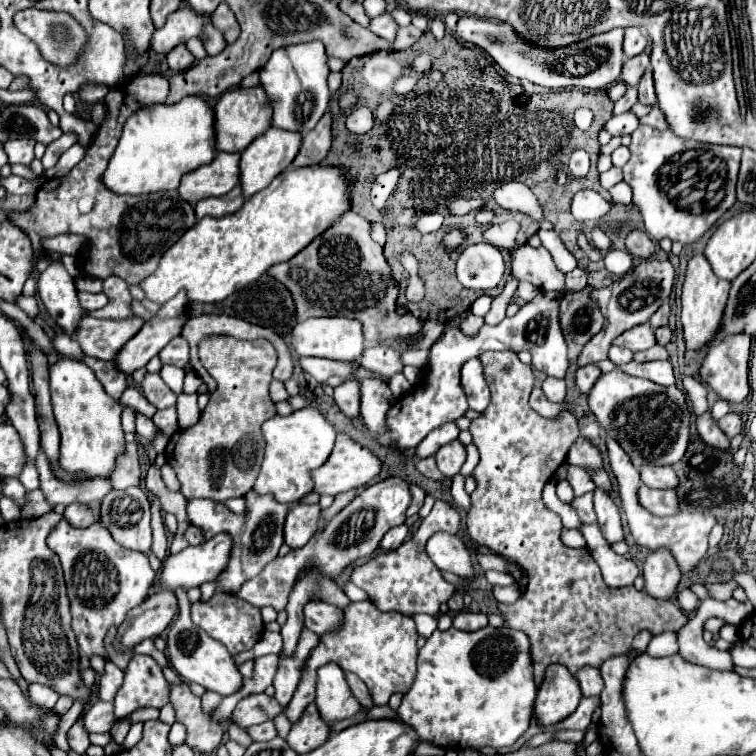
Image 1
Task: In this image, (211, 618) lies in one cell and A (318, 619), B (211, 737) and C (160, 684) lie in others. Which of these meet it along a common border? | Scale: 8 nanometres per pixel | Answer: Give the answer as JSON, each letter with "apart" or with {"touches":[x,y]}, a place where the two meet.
{"A":"apart","B":"apart","C":"apart"}

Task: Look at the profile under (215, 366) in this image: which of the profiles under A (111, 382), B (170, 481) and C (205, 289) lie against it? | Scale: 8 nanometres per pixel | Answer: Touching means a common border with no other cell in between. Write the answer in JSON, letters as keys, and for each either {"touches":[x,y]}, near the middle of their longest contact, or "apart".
{"A":"apart","B":{"touches":[175,474]},"C":"apart"}

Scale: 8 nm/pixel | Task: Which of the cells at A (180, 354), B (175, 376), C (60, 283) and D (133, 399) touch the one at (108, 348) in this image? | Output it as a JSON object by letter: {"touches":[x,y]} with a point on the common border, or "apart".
{"A":"apart","B":"apart","C":{"touches":[77,323]},"D":"apart"}

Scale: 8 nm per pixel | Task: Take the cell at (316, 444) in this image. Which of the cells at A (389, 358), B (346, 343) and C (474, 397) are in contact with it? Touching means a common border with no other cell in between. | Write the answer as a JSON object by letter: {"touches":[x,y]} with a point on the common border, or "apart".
{"A":"apart","B":"apart","C":"apart"}

